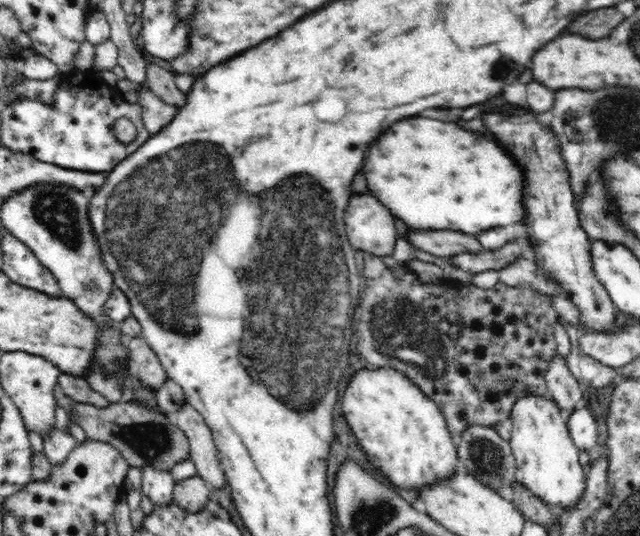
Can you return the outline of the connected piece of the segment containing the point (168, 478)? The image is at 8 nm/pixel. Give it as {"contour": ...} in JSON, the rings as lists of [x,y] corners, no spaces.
{"contour":[[[145,465],[142,468],[143,494],[150,498],[153,505],[166,506],[173,502],[173,488],[176,481],[170,471]]]}

